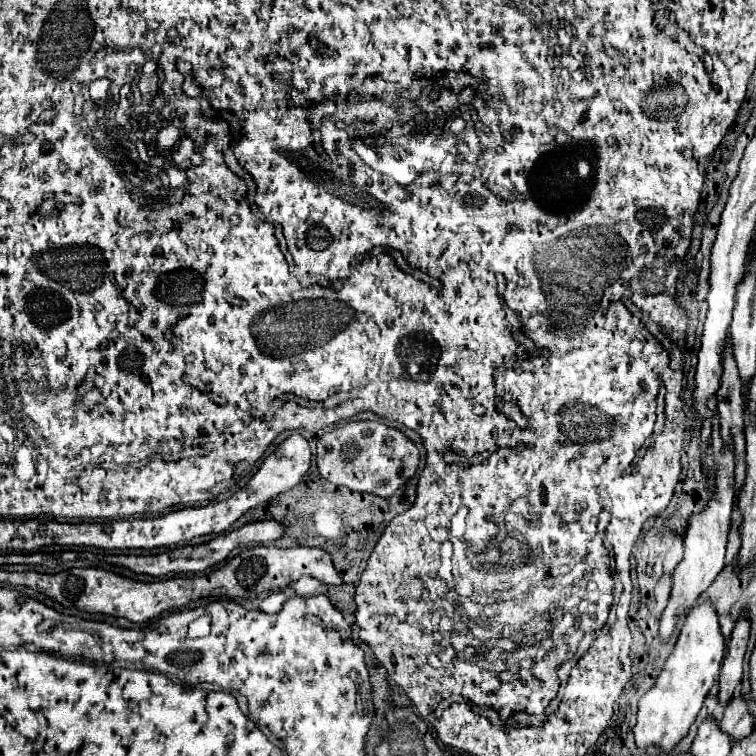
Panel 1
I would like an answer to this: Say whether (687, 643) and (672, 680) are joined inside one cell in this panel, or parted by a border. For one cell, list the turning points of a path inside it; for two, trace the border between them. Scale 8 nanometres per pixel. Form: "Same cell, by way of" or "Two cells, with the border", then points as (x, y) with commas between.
Same cell, by way of (684, 662)

